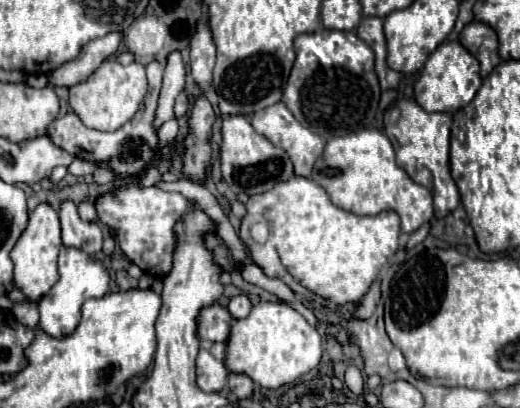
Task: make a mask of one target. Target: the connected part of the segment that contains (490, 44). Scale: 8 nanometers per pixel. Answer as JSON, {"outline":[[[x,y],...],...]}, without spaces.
{"outline":[[[471,21],[465,25],[461,31],[461,43],[479,59],[481,63],[481,77],[487,77],[495,65],[501,61],[499,59],[499,41],[497,33],[491,25],[481,23],[481,21]]]}

